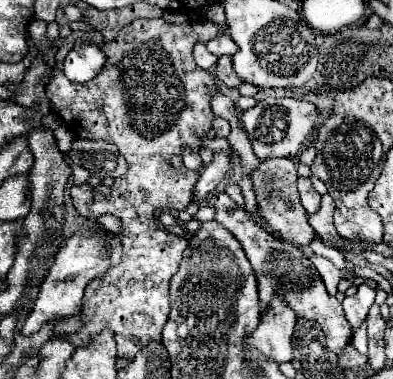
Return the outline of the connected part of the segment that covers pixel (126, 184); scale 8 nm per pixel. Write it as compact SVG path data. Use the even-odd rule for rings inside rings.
M142 18L122 28L110 44L102 44L98 30L74 30L58 48L56 72L46 86L52 110L62 116L64 126L76 138L112 142L128 162L128 172L114 180L110 194L102 200L95 200L95 190L87 183L73 185L70 189L72 204L80 216L98 218L100 214L110 212L122 222L122 260L110 268L106 276L94 279L86 286L82 328L68 336L74 346L86 346L100 330L110 328L116 334L118 358L130 362L140 346L162 340L162 328L170 312L170 278L178 270L188 240L158 226L160 222L154 212L182 212L192 202L190 196L194 196L198 172L188 170L182 164L180 150L184 146L200 148L198 136L206 136L212 128L214 114L210 100L218 92L212 74L194 66L192 48L196 42L208 42L227 30L227 24L217 25L210 20L170 24L164 18ZM76 40L100 44L108 58L102 70L84 84L68 82L60 68Z

